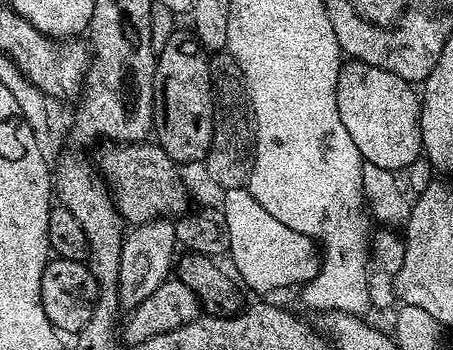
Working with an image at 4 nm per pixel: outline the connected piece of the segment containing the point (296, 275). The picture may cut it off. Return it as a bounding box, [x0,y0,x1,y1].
[220,187,323,292]

